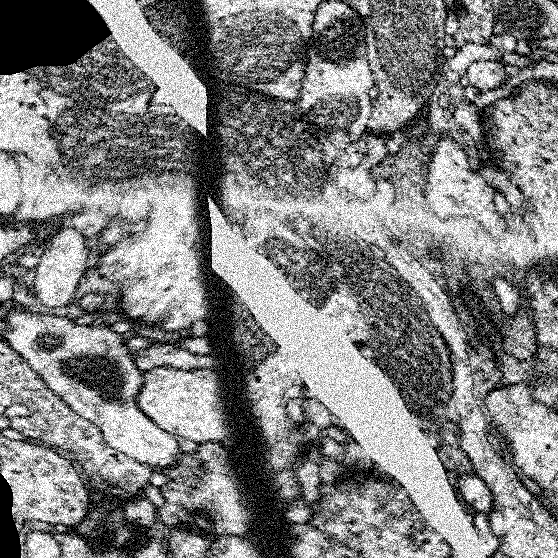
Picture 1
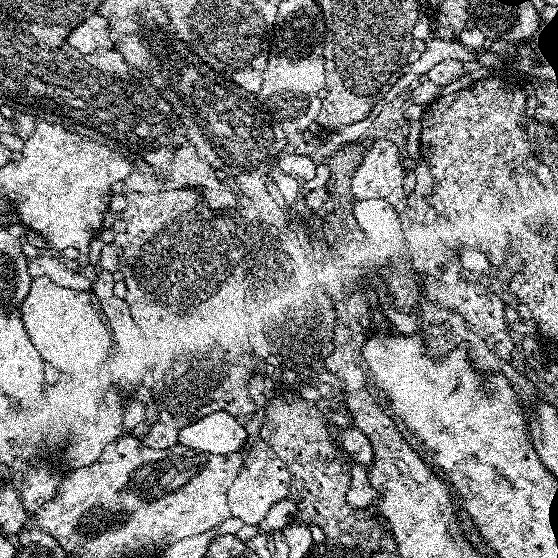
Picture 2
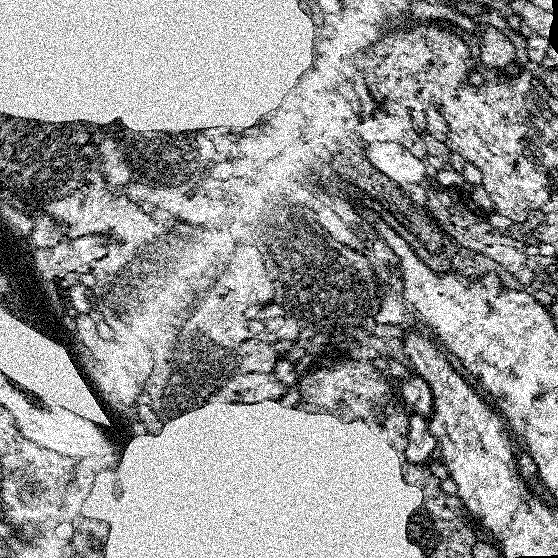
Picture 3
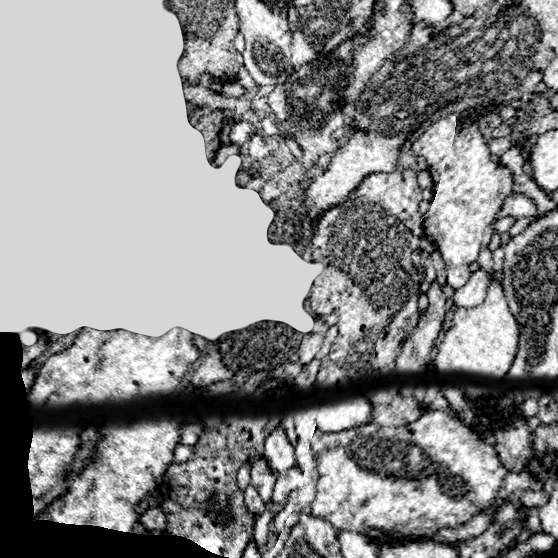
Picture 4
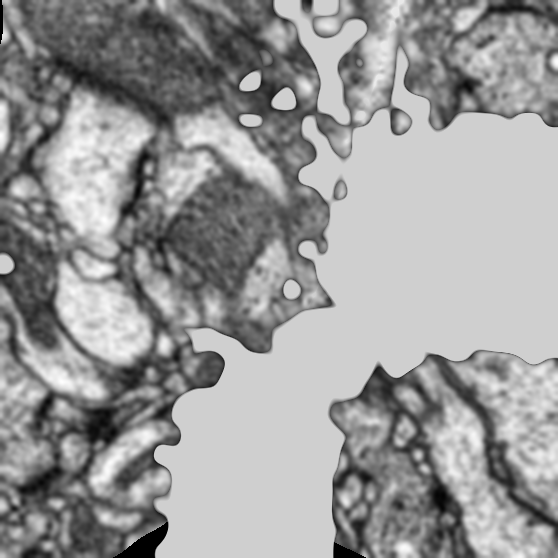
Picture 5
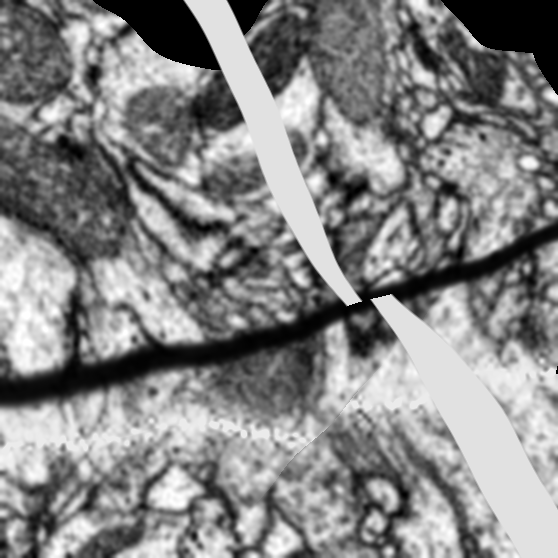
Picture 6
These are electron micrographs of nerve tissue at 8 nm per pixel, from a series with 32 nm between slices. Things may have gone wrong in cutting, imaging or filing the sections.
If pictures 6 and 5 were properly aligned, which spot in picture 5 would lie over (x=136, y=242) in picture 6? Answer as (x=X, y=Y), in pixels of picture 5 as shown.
(x=223, y=102)

